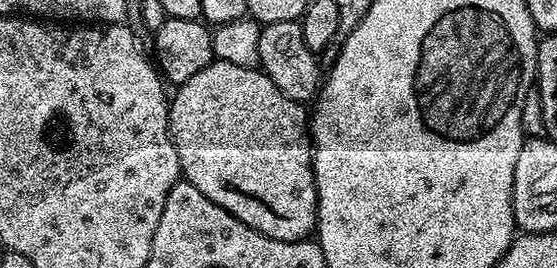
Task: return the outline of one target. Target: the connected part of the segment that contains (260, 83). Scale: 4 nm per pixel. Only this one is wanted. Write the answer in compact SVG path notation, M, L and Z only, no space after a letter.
M214 59L205 70L193 74L189 82L174 89L167 117L182 179L197 186L205 198L229 210L229 214L245 222L245 226L281 242L306 240L316 231L319 199L311 165L309 112L300 101L291 100L277 90L266 72Z

